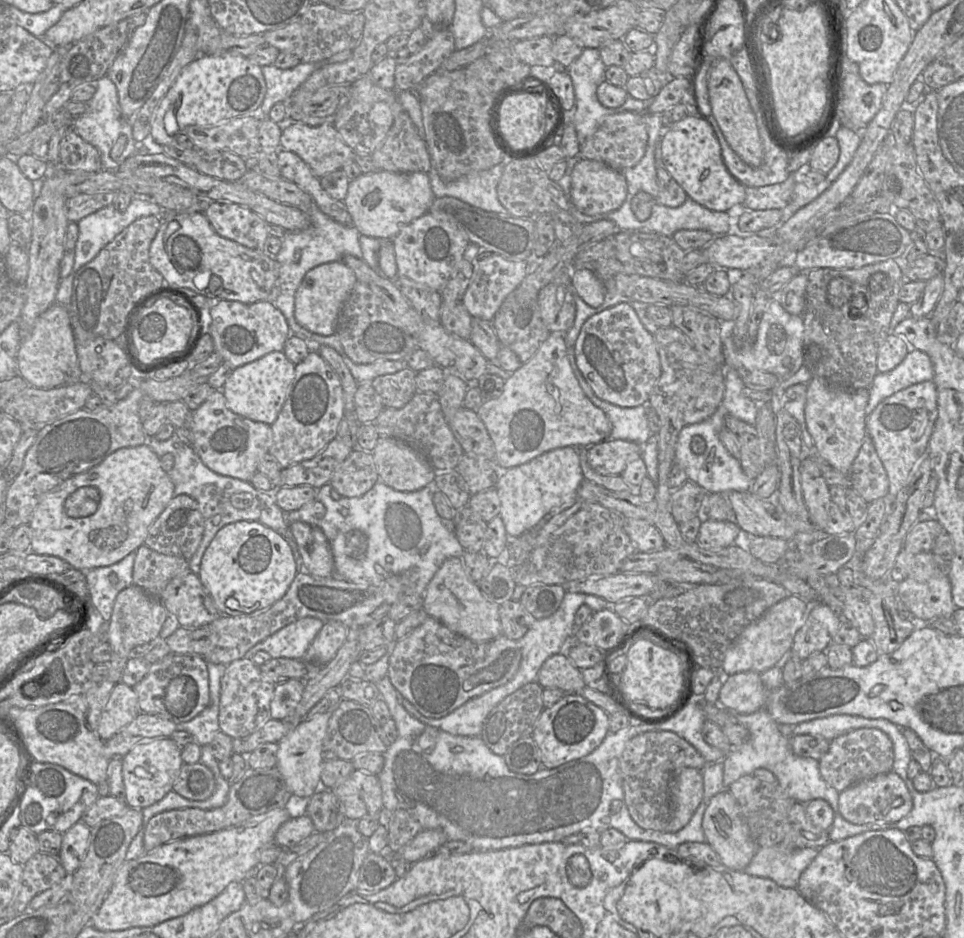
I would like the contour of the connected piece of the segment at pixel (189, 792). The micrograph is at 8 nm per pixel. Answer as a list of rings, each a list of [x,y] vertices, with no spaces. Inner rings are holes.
[[[183,763],[173,784],[173,791],[189,800],[206,800],[215,791],[213,772],[201,763]]]

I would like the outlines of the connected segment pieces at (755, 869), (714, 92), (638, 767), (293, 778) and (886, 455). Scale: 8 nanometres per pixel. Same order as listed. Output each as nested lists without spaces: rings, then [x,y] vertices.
[[[760,847],[744,873],[773,880],[781,887],[796,888],[803,871],[818,854],[817,848]]]
[[[717,58],[713,61],[708,73],[707,89],[712,116],[727,143],[745,163],[752,167],[760,166],[763,161],[763,147],[756,117],[750,107],[741,80],[729,59]]]
[[[650,731],[630,739],[619,760],[624,799],[634,822],[645,830],[664,832],[671,819],[669,783],[675,771],[682,768],[702,770],[706,761],[702,755],[685,739],[670,731]]]
[[[337,706],[327,712],[300,721],[278,742],[276,767],[282,774],[285,784],[292,795],[311,797],[321,786],[321,771],[324,762],[322,745],[329,719]]]
[[[933,381],[921,382],[907,387],[884,399],[867,416],[866,429],[889,479],[889,494],[896,496],[905,487],[920,462],[928,457],[928,444],[938,417],[937,389]]]

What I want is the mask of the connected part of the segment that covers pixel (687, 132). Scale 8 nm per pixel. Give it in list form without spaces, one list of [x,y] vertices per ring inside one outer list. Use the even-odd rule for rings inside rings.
[[[695,114],[687,115],[663,130],[659,145],[665,169],[698,204],[715,211],[726,211],[745,199],[744,185],[735,179],[721,160],[721,146],[713,127]]]

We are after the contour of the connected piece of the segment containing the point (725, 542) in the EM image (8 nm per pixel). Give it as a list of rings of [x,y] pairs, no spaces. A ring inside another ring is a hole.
[[[703,520],[696,543],[705,550],[733,545],[741,529],[734,522]]]

